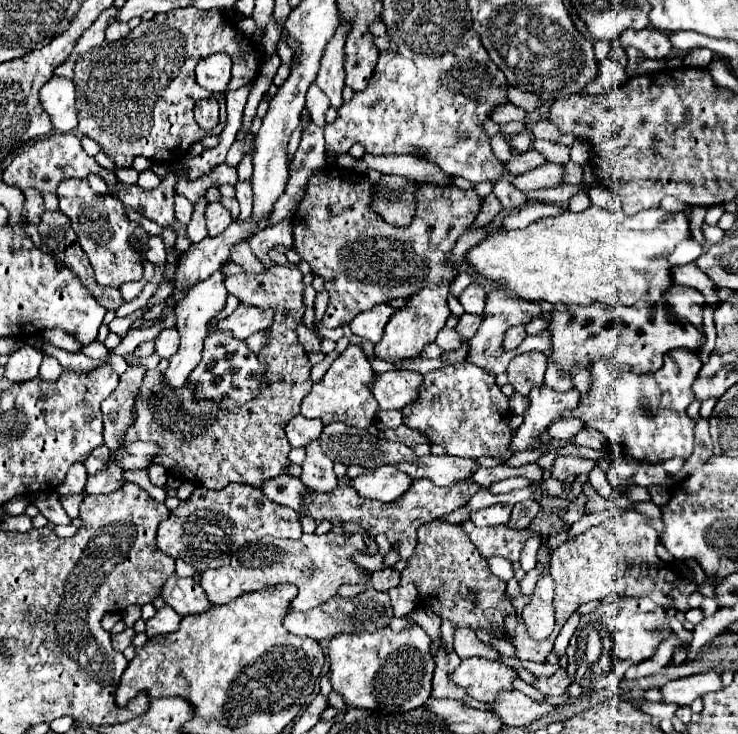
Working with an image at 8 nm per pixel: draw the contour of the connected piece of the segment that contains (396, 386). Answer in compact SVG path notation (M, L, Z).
M390 370L374 376L370 392L374 394L380 410L402 410L418 396L422 374L408 370Z

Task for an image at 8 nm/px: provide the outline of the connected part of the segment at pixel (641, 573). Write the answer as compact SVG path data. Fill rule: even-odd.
M624 512L622 516L610 518L600 526L592 526L590 530L586 530L580 536L574 536L570 540L566 540L564 544L560 544L554 552L552 552L552 562L550 562L550 574L554 578L556 590L554 590L554 614L556 614L556 626L552 630L552 634L546 640L532 640L528 638L528 634L522 630L524 626L520 626L520 632L512 632L512 620L510 616L504 618L504 630L508 634L508 640L514 644L516 648L516 658L520 660L530 660L530 662L546 662L546 656L552 652L554 646L554 638L558 636L560 628L564 626L564 622L572 616L574 610L578 610L584 602L590 600L604 600L608 596L624 596L624 598L652 598L656 604L660 606L674 606L678 610L686 608L690 590L694 590L694 584L686 584L682 580L678 580L676 572L672 568L668 568L658 556L656 556L656 544L658 544L658 532L650 526L646 526L646 516L638 514L638 512Z

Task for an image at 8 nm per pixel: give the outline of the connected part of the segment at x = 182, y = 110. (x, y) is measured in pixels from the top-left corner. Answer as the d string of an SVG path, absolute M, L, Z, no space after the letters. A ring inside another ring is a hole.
M176 8L176 10L166 12L166 14L156 14L152 20L140 22L140 26L132 28L126 38L120 38L120 40L116 40L116 42L102 42L100 46L94 46L94 48L90 48L88 52L78 54L78 58L76 58L76 78L74 78L74 84L76 84L76 106L78 106L78 112L80 112L78 130L80 130L84 136L90 136L94 142L98 142L100 148L106 152L106 156L108 156L118 168L130 168L136 156L144 156L144 158L148 158L148 160L152 160L152 162L174 162L174 164L182 162L192 144L200 142L200 140L206 138L208 134L220 134L220 132L224 130L224 124L226 124L224 94L212 94L212 92L204 90L202 86L198 86L196 74L194 74L196 62L202 60L202 58L206 58L206 56L210 56L210 54L216 54L216 52L224 52L224 54L230 54L230 56L232 56L234 66L232 66L232 80L230 80L230 84L228 84L230 90L236 90L236 88L242 88L242 86L246 86L246 84L252 84L252 82L258 78L260 66L262 66L262 56L260 56L260 52L256 50L256 46L254 46L232 22L228 24L226 16L224 16L220 10L204 10L204 12L200 12L198 8ZM210 96L216 98L216 100L222 100L222 118L220 118L220 122L218 122L218 126L216 126L214 130L206 132L206 130L202 130L202 128L196 128L196 120L194 120L192 110L194 110L194 104L196 104L198 100L210 98Z

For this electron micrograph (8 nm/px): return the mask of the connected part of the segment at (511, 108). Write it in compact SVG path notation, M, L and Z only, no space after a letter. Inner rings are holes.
M510 102L500 104L500 106L492 108L490 116L492 116L492 120L494 120L496 124L506 124L506 122L512 122L512 120L526 122L526 112L524 112L524 110L520 110L520 108L516 108L516 106L514 106L514 104L510 104Z

